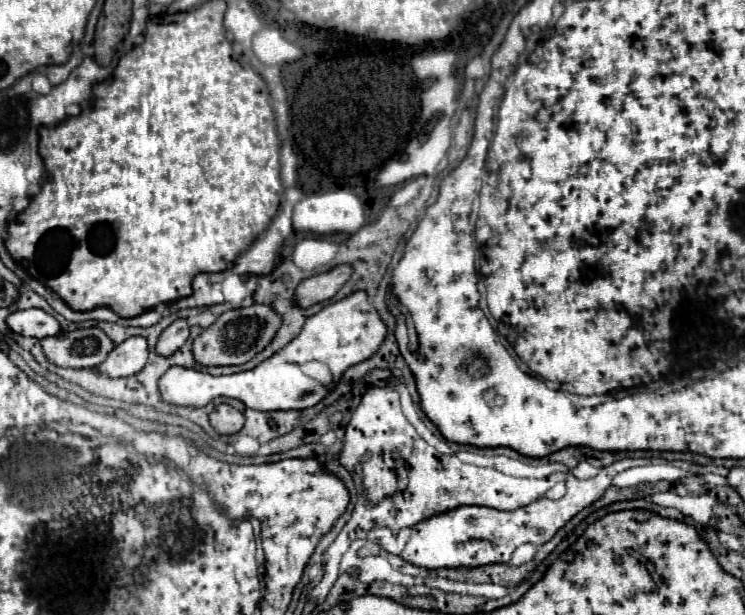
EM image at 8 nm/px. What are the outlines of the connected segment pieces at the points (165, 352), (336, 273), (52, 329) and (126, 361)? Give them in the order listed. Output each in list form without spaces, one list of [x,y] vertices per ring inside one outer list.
[[[179,318],[175,320],[167,330],[163,330],[163,334],[159,336],[159,342],[157,342],[157,354],[161,356],[171,356],[175,350],[179,350],[187,338],[189,338],[189,330],[191,326],[187,324],[187,320]]]
[[[339,264],[339,266],[331,268],[325,274],[311,276],[311,278],[303,280],[297,286],[295,302],[299,306],[307,308],[307,306],[313,306],[317,302],[331,300],[339,292],[339,288],[349,280],[351,274],[353,274],[353,266],[351,264]]]
[[[39,308],[13,312],[7,318],[7,326],[21,336],[33,336],[33,338],[39,338],[39,340],[47,338],[47,336],[61,334],[59,322],[51,314],[47,314]]]
[[[133,336],[117,344],[113,352],[107,356],[107,360],[101,366],[97,366],[97,370],[111,378],[131,376],[143,370],[143,366],[147,364],[147,358],[149,358],[147,340],[143,336]]]

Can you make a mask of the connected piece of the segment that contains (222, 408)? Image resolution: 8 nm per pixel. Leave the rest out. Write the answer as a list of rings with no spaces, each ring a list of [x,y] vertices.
[[[219,404],[209,414],[209,422],[219,434],[235,434],[235,432],[239,432],[243,428],[245,416],[243,416],[243,412],[235,410],[229,404]]]

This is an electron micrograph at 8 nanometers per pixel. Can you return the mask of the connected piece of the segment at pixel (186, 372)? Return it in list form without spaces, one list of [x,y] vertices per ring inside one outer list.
[[[359,290],[313,314],[305,322],[297,338],[293,338],[283,350],[275,352],[269,360],[261,362],[253,370],[229,376],[211,376],[209,372],[197,368],[171,366],[159,380],[159,392],[165,402],[177,406],[199,408],[209,404],[217,396],[227,396],[241,400],[247,408],[253,410],[303,410],[321,402],[329,392],[327,386],[321,386],[317,380],[303,374],[301,366],[305,362],[311,360],[325,362],[337,382],[349,366],[373,356],[381,346],[381,342],[385,340],[385,334],[387,334],[385,322],[379,318],[379,312],[369,302],[367,292]]]

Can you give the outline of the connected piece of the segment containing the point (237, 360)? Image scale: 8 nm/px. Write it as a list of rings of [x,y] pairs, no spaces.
[[[251,304],[247,308],[237,308],[221,314],[215,324],[211,324],[195,342],[193,354],[195,360],[203,366],[229,366],[229,364],[245,364],[255,354],[265,350],[269,342],[275,338],[281,326],[281,318],[267,304]]]

